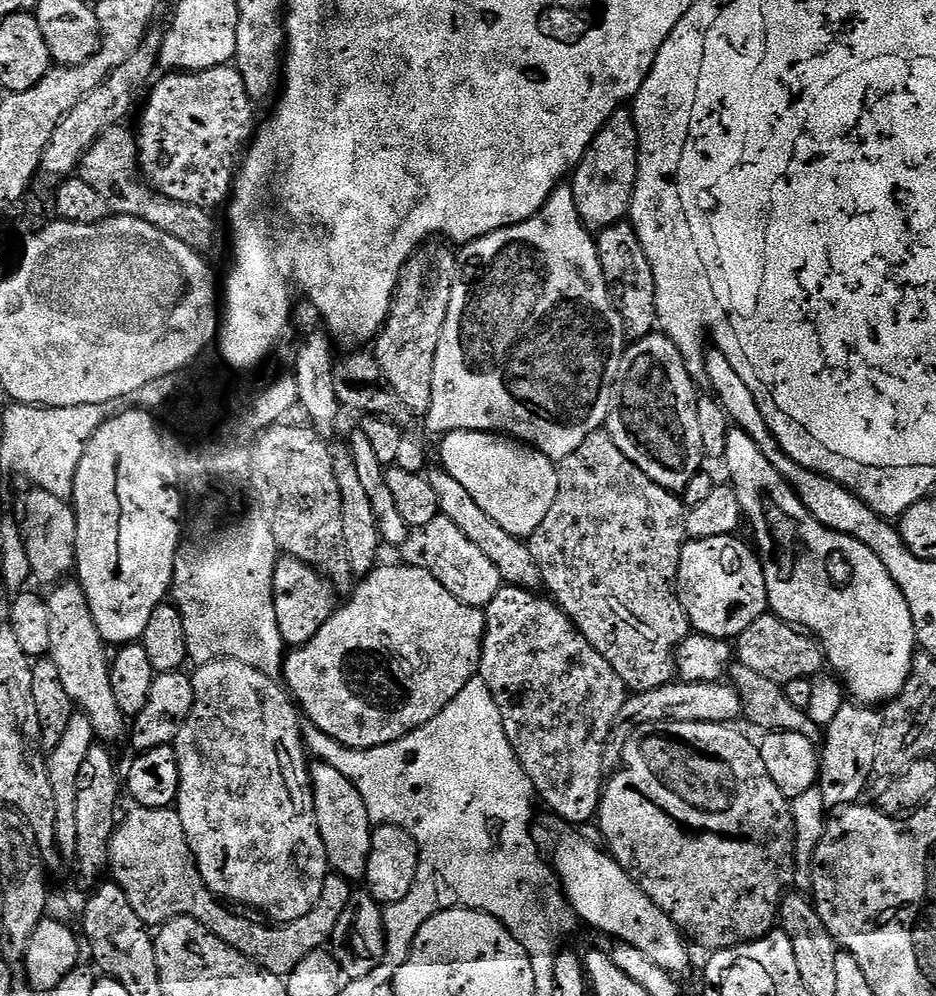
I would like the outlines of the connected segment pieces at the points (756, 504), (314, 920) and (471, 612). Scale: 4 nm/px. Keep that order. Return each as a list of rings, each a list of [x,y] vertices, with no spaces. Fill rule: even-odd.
[[[733,427],[731,431],[729,431],[728,437],[726,438],[726,454],[724,455],[722,464],[723,467],[728,467],[728,476],[732,479],[729,481],[731,487],[735,488],[738,494],[738,502],[744,511],[744,520],[746,521],[747,527],[749,524],[749,526],[752,527],[753,534],[756,535],[757,545],[755,544],[755,547],[758,549],[760,563],[764,565],[769,609],[771,609],[775,615],[779,616],[781,620],[801,630],[807,630],[819,640],[831,671],[842,681],[847,695],[851,697],[853,701],[869,706],[884,706],[895,700],[896,696],[899,695],[910,678],[912,660],[916,657],[918,645],[916,643],[914,622],[910,618],[910,606],[906,602],[902,590],[898,590],[894,578],[890,578],[886,566],[882,566],[878,554],[874,554],[874,550],[870,550],[862,542],[858,542],[854,539],[853,536],[836,532],[833,528],[828,528],[822,522],[818,522],[818,518],[814,518],[810,514],[810,510],[796,497],[796,491],[788,485],[786,478],[782,478],[782,474],[778,474],[778,470],[774,470],[770,458],[766,458],[766,454],[762,454],[762,450],[754,442],[754,438],[750,438],[750,434],[746,434],[740,428]]]
[[[329,874],[324,883],[322,898],[312,907],[310,914],[279,926],[269,926],[267,923],[258,924],[252,918],[248,923],[240,924],[244,916],[238,914],[235,920],[228,920],[228,924],[232,924],[232,928],[240,928],[244,936],[240,936],[240,940],[236,940],[236,936],[228,936],[228,944],[246,958],[253,960],[258,966],[270,970],[270,974],[286,978],[294,970],[294,966],[298,966],[298,962],[306,958],[306,954],[321,951],[331,941],[334,930],[338,926],[338,918],[342,918],[342,910],[346,910],[346,902],[350,902],[353,891],[353,885],[344,877]]]
[[[376,566],[358,584],[356,593],[337,607],[310,642],[285,655],[282,680],[299,711],[314,722],[318,730],[348,748],[377,748],[400,740],[431,722],[442,709],[450,706],[466,682],[477,679],[484,645],[484,614],[481,609],[458,602],[458,598],[423,566]],[[379,676],[384,680],[392,679],[400,687],[404,700],[396,700],[385,708],[368,708],[368,700],[376,696]]]

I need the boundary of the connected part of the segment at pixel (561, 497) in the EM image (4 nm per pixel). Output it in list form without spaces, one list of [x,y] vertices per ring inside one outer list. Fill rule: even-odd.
[[[606,430],[590,434],[574,454],[559,461],[556,473],[558,498],[527,541],[534,562],[538,562],[543,587],[552,591],[551,599],[571,618],[586,642],[614,666],[625,689],[638,693],[673,683],[674,653],[690,634],[688,616],[676,594],[676,575],[686,543],[683,499],[642,474]]]

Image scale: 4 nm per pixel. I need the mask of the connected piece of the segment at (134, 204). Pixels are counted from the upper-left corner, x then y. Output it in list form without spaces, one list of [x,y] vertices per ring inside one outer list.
[[[123,123],[115,124],[114,127],[106,130],[96,139],[94,146],[90,146],[90,150],[85,152],[80,160],[79,179],[85,180],[90,186],[94,186],[94,190],[98,190],[98,194],[102,194],[102,198],[106,198],[109,209],[115,215],[142,218],[146,222],[158,226],[166,234],[186,242],[186,246],[190,246],[196,252],[208,254],[208,251],[216,244],[216,220],[212,217],[215,215],[207,208],[199,208],[186,202],[174,202],[160,192],[154,191],[151,184],[145,180],[140,167],[140,151],[136,149],[135,135],[131,131],[128,133],[124,127]]]

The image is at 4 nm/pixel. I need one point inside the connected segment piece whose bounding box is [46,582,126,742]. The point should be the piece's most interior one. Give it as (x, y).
(80, 653)

